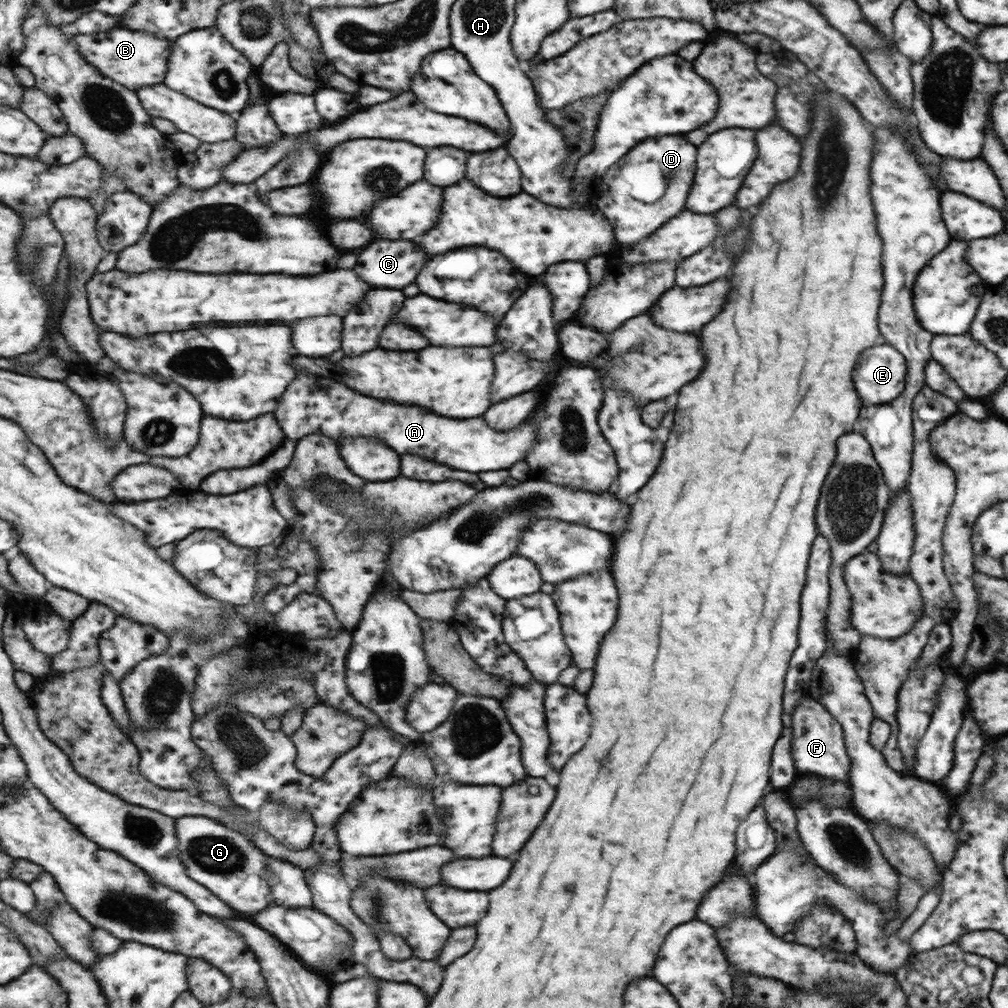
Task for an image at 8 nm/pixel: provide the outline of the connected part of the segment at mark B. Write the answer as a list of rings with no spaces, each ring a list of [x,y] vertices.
[[[119,26],[107,32],[87,35],[78,33],[73,35],[72,39],[77,43],[80,53],[89,64],[101,70],[105,77],[131,90],[138,91],[141,87],[162,84],[167,78],[168,58],[174,45],[174,39]]]

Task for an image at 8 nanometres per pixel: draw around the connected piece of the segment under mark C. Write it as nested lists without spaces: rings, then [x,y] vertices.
[[[379,240],[359,256],[355,272],[373,286],[403,290],[417,280],[425,262],[419,248],[405,240]]]

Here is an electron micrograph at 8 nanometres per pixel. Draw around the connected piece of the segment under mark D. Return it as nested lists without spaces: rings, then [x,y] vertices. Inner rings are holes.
[[[681,135],[652,138],[642,140],[637,148],[631,148],[629,154],[618,160],[617,166],[609,167],[609,172],[605,171],[599,179],[605,199],[598,202],[592,198],[592,204],[597,204],[595,207],[613,225],[619,245],[641,242],[685,210],[685,199],[693,184],[696,145]]]

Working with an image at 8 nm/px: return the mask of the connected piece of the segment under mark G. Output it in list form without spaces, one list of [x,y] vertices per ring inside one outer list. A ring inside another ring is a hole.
[[[182,816],[176,819],[176,833],[180,843],[178,852],[186,872],[193,880],[204,884],[213,895],[241,914],[257,914],[275,905],[272,888],[263,872],[268,867],[269,856],[249,836],[232,829],[208,816]]]

